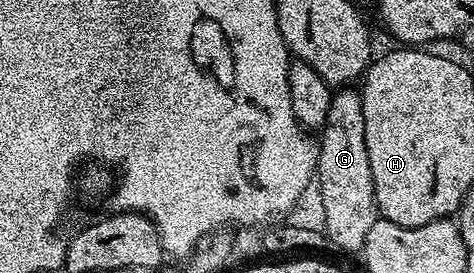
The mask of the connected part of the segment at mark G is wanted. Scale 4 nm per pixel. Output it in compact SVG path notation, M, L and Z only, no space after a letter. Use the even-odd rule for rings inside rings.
M342 88L334 94L332 104L328 108L328 120L324 120L320 131L322 139L318 142L318 194L322 197L322 218L326 221L324 233L329 239L331 247L339 246L342 250L361 251L364 240L368 240L368 228L372 228L372 224L378 221L380 215L378 205L376 204L376 192L374 191L374 181L372 180L372 164L368 164L368 144L364 140L364 112L362 111L362 96L357 89Z

